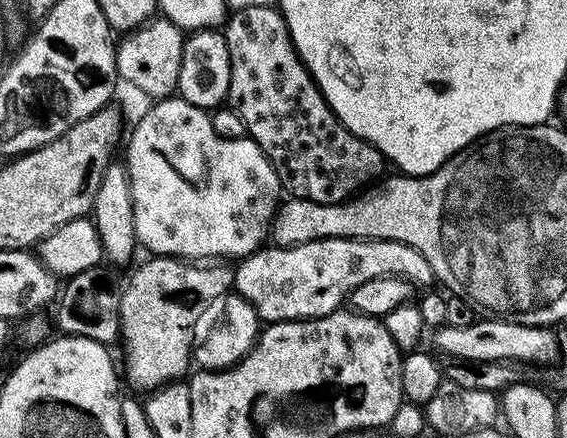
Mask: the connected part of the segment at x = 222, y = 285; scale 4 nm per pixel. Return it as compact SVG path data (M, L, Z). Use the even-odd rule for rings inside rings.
M178 256L149 258L122 288L119 313L121 344L127 354L127 379L142 393L183 377L187 362L190 364L193 359L197 317L217 297L228 294L235 282L234 270L223 263L200 265Z

